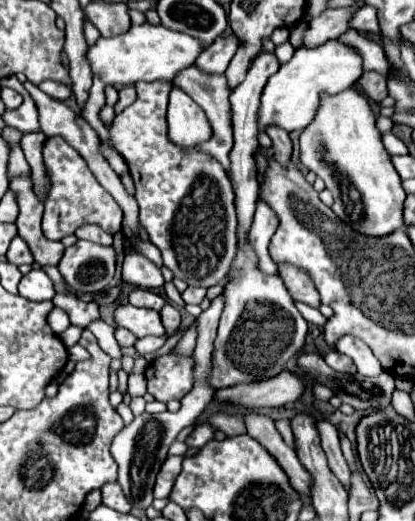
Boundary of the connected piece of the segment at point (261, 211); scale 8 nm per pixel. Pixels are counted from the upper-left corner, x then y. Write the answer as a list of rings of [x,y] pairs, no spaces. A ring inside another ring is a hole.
[[[258,199],[254,223],[252,223],[250,231],[248,231],[248,241],[256,249],[256,255],[260,259],[260,269],[264,273],[268,273],[268,275],[278,273],[276,263],[272,263],[272,257],[268,255],[268,243],[270,243],[272,235],[276,233],[278,225],[280,225],[280,219],[276,219],[276,213],[268,207],[268,203]]]

